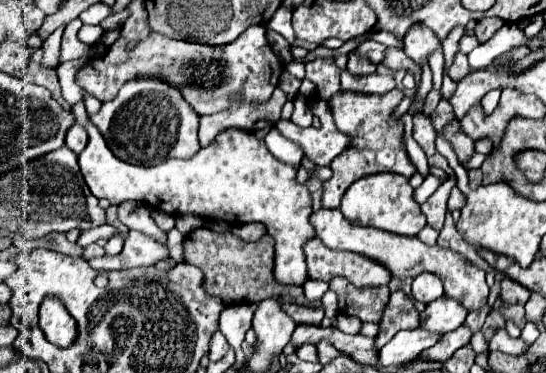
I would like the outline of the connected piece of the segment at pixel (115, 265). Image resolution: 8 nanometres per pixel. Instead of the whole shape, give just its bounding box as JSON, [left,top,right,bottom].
[86,231,168,271]

